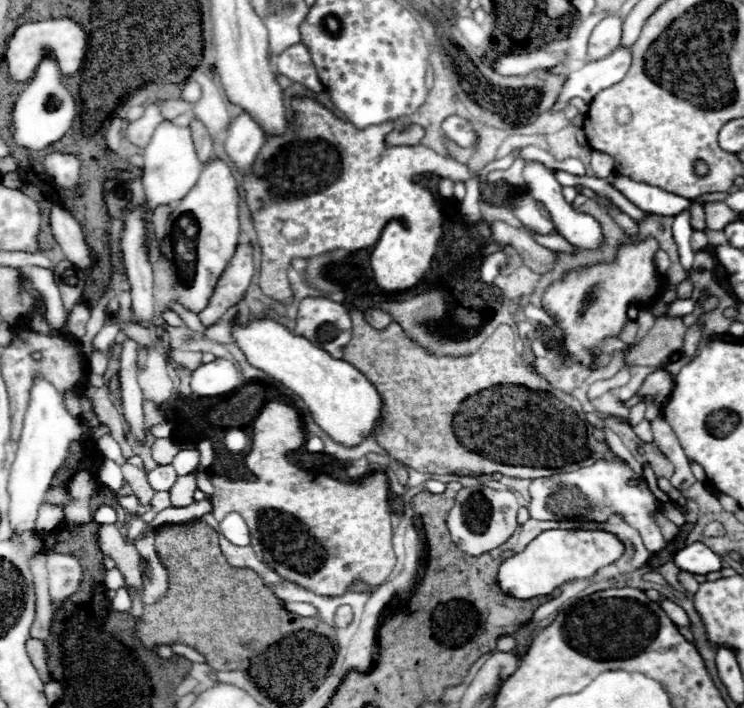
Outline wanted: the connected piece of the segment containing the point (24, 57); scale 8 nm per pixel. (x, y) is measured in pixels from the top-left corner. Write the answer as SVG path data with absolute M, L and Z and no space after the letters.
M69 17L47 19L47 21L37 21L37 23L23 23L15 29L15 33L13 33L13 37L9 39L9 45L7 45L5 61L9 65L9 77L17 83L29 81L35 75L35 71L37 71L41 59L45 57L45 53L51 53L57 59L61 75L67 75L67 77L75 75L83 65L85 47L87 47L85 29Z

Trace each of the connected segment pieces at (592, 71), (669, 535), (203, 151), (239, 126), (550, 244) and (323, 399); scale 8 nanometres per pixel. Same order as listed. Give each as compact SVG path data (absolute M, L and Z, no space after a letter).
M619 47L613 51L609 57L587 63L579 71L573 71L567 75L567 83L561 91L561 97L557 99L553 111L563 109L569 99L581 97L583 101L591 101L601 89L607 89L615 83L619 83L625 73L631 67L631 49L629 47Z
M655 511L655 513L657 513L657 517L655 517L655 519L657 519L657 525L661 527L663 537L665 537L667 541L671 541L671 539L677 535L679 529L677 529L677 527L675 527L675 525L673 525L673 523L663 515L663 513L659 513L659 511Z
M193 121L191 123L191 131L193 131L193 141L195 141L195 149L197 149L197 155L203 163L207 163L211 159L211 153L213 153L213 143L211 143L211 137L207 133L207 129L199 123L199 121Z
M245 111L231 123L225 151L233 159L239 173L249 173L263 141L265 131L261 131L261 127L257 127L257 121L251 115L245 115Z
M535 233L533 237L535 237L535 241L539 245L543 245L547 249L553 249L553 251L559 251L559 253L573 253L575 251L575 247L567 239L563 239L559 233L555 233L555 235L539 235L539 233Z
M271 319L251 321L245 327L239 327L237 323L233 327L233 337L247 361L299 395L309 407L315 423L339 445L355 447L379 427L383 399L377 387L373 387L373 383L369 383L369 379L365 379L365 375L361 375L361 371L357 371L351 363L331 359L327 351L315 347L305 337L291 333Z

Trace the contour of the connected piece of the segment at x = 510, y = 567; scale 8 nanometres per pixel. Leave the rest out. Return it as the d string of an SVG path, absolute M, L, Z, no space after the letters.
M551 529L539 533L521 553L509 557L499 567L499 585L503 593L517 599L549 595L559 585L573 579L591 579L601 567L611 565L625 553L625 545L613 533L595 529Z

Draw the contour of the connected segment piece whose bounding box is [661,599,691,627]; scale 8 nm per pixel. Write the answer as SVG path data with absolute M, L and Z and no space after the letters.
M665 599L665 601L661 601L661 607L663 607L663 611L669 615L669 619L671 619L675 625L679 625L679 627L689 627L689 625L691 625L687 613L685 613L683 607L679 607L677 603Z

